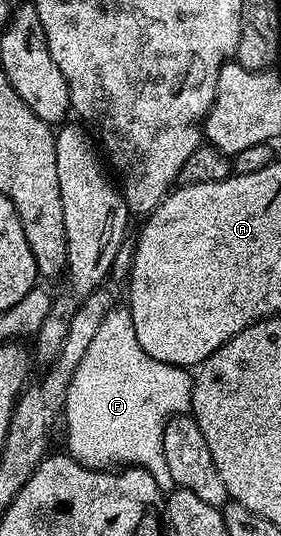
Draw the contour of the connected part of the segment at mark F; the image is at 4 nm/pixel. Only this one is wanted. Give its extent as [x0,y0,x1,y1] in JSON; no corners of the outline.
[66,306,194,494]

